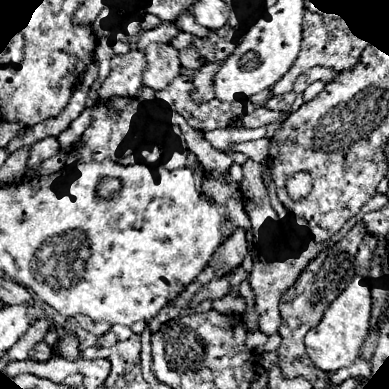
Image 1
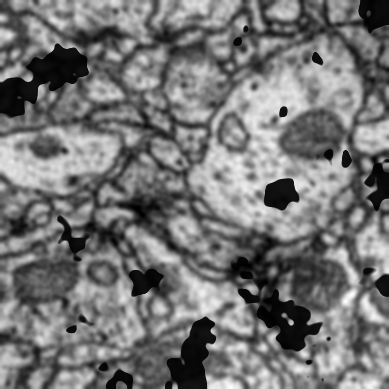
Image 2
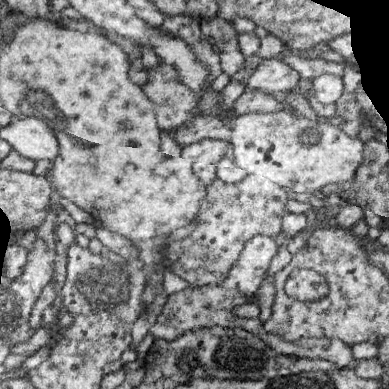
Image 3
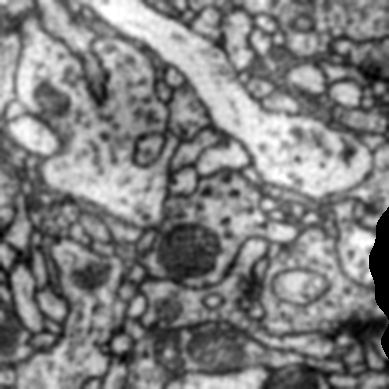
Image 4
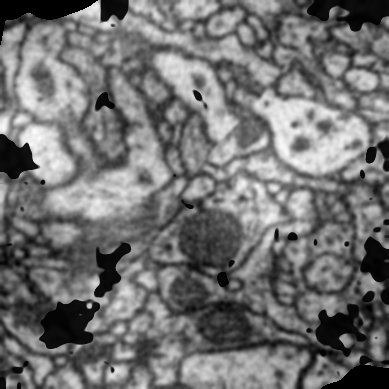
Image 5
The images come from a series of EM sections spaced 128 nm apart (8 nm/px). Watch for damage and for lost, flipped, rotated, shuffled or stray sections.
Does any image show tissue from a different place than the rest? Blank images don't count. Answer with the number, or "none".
none

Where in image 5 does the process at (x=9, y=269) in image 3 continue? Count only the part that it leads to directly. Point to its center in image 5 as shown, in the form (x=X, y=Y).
(x=4, y=291)

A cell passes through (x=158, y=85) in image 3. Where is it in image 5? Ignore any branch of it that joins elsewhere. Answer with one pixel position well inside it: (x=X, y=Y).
(x=174, y=160)

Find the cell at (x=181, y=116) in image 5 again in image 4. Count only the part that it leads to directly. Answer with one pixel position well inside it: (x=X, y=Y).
(x=173, y=79)

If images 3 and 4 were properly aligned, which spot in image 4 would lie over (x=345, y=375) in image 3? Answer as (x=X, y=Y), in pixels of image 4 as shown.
(x=327, y=370)

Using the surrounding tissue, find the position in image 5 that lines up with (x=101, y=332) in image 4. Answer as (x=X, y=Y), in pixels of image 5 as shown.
(x=115, y=319)

